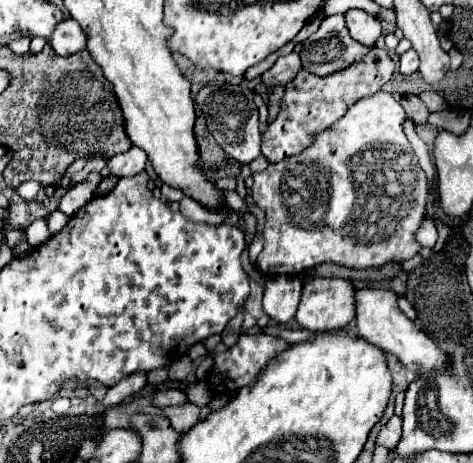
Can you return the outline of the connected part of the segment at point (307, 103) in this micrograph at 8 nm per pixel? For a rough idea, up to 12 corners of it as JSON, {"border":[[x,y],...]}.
{"border":[[373,48],[323,78],[307,70],[285,86],[263,156],[301,152],[349,106],[379,92],[395,62]]}

